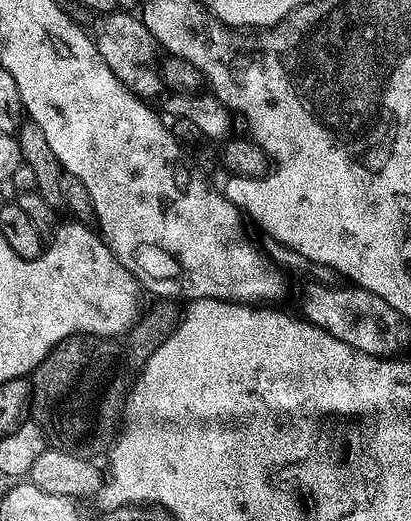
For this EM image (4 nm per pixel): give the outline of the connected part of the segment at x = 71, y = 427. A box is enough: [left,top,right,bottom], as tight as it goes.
[29,333,126,459]

